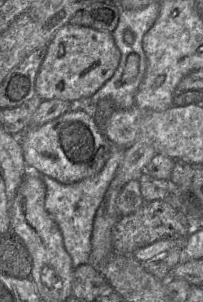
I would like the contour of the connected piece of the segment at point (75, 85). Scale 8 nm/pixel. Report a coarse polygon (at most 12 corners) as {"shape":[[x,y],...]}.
{"shape":[[70,23],[35,80],[44,100],[95,94],[121,58],[112,33]]}

